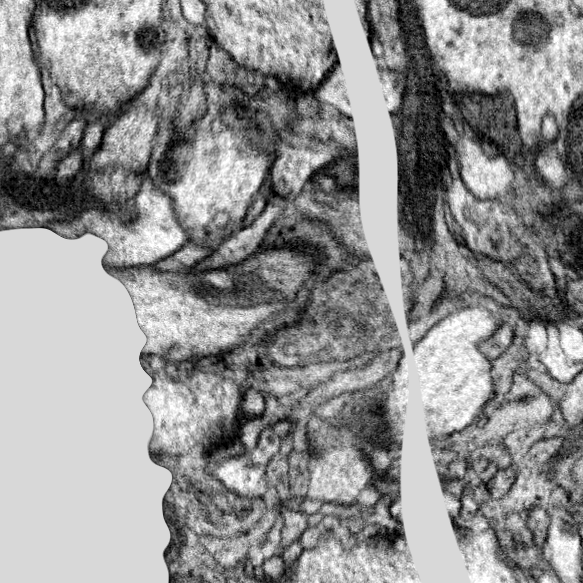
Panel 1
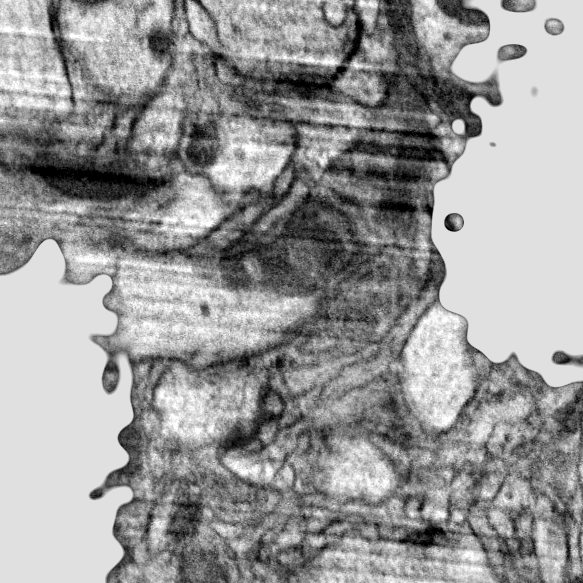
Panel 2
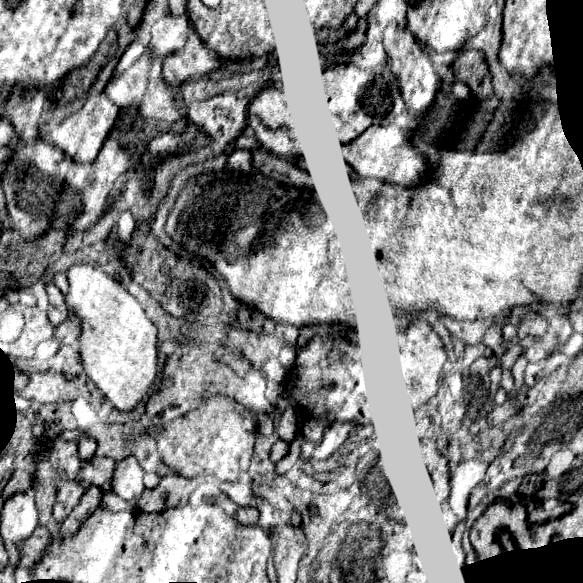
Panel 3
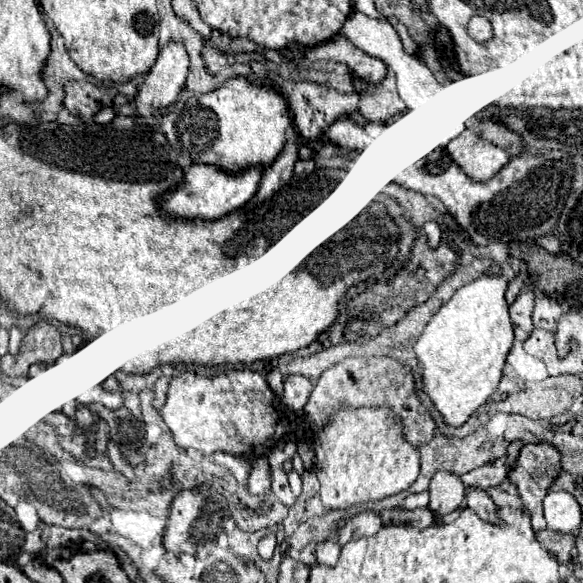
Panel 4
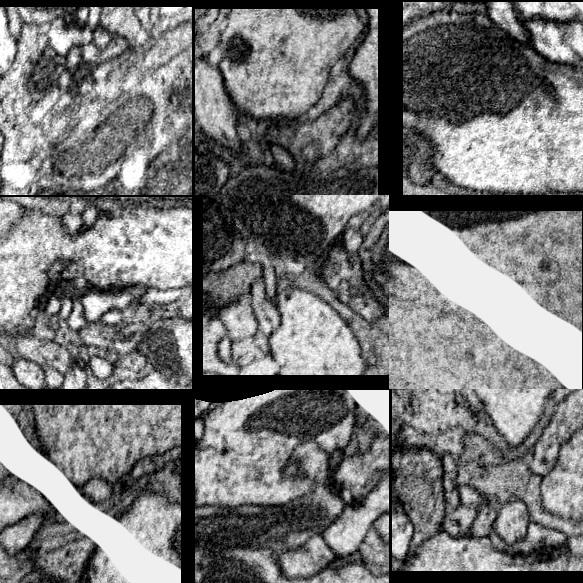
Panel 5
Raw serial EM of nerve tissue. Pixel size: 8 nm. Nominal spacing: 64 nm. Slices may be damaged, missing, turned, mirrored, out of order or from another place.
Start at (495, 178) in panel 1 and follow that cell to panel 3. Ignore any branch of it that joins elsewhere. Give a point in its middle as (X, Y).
(82, 135)

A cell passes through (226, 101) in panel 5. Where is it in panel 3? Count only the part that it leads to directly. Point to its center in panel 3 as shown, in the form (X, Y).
(417, 80)

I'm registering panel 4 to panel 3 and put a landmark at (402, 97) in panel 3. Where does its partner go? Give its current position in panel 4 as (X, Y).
(167, 134)

